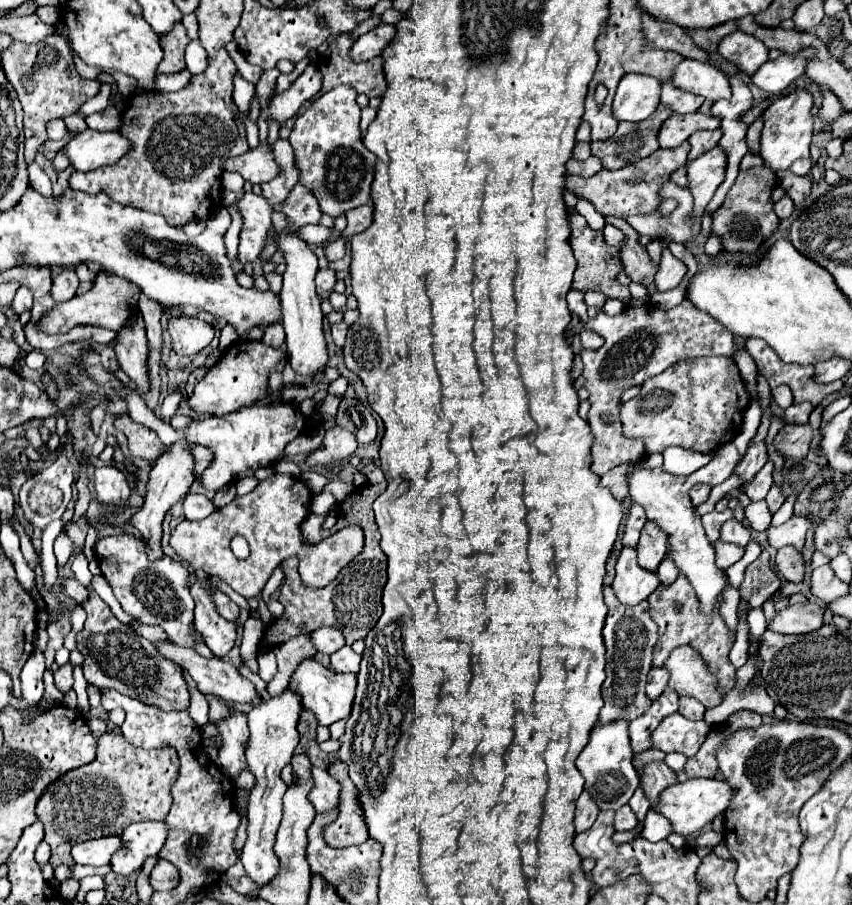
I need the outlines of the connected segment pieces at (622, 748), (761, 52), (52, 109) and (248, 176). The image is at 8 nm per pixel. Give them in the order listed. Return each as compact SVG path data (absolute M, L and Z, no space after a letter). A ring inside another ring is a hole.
M626 720L594 726L590 742L580 752L576 766L586 780L584 790L592 796L592 800L596 802L596 806L600 806L600 810L614 810L616 812L618 808L622 808L630 802L634 788L640 786L640 776L634 770L632 758L634 758L634 752L630 748Z
M742 30L726 36L720 42L718 52L728 62L740 66L740 70L746 74L754 74L768 60L768 48L754 36L744 34Z
M50 34L50 38L36 42L36 44L22 44L22 42L12 42L2 52L2 66L6 72L8 82L14 86L18 100L24 110L24 126L34 130L34 136L26 140L26 162L34 162L34 156L38 148L46 142L46 124L54 118L66 118L92 96L100 92L100 82L98 80L86 80L76 72L74 60L72 60L72 50L68 46L68 40L60 34Z
M260 144L258 148L236 158L226 158L226 162L222 162L222 168L226 172L238 172L250 184L270 182L280 172L280 168L274 162L270 144Z

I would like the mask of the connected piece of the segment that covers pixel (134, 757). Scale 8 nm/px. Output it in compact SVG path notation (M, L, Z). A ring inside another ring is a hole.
M108 730L97 743L96 760L68 770L46 788L38 800L36 816L44 824L44 840L50 844L50 864L74 866L70 848L100 836L118 836L134 822L164 820L170 806L170 786L178 776L178 756L172 748L144 750L130 746L120 732Z

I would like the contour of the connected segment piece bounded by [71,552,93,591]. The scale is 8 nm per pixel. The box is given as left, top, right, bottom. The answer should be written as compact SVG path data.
M83 552L77 554L72 563L72 571L75 578L85 586L89 591L93 591L91 587L92 573L88 568L89 562L85 558Z

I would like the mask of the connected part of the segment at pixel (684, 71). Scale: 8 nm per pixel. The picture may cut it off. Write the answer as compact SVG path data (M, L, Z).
M682 60L674 68L670 82L674 84L674 88L702 96L710 102L716 102L720 98L730 98L728 76L716 66L706 64L706 62Z

